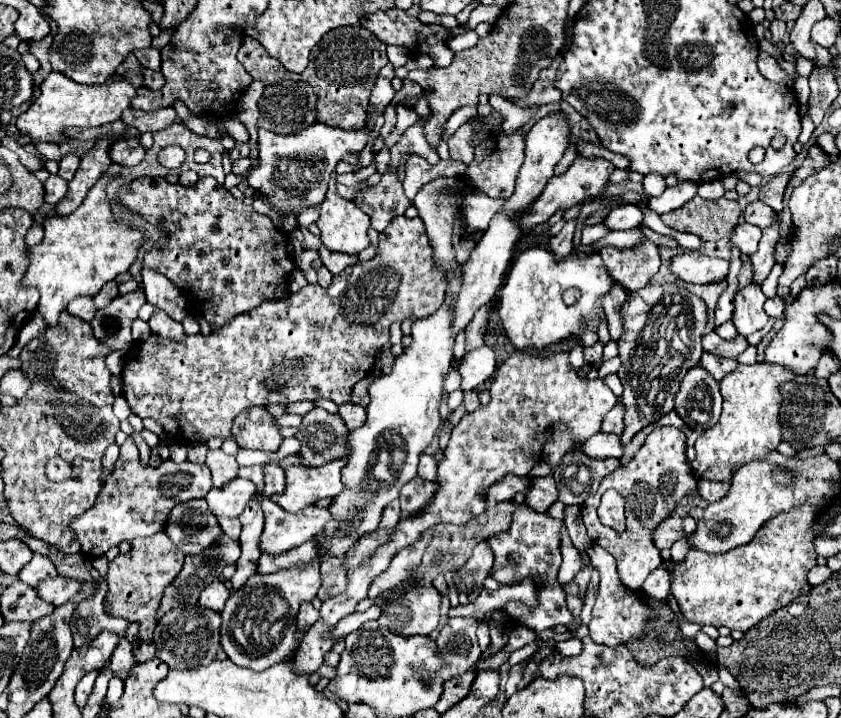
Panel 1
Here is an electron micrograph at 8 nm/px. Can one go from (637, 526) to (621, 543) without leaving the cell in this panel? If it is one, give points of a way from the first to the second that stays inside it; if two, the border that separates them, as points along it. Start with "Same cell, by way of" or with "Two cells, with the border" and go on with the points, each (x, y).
Same cell, by way of (632, 537)

